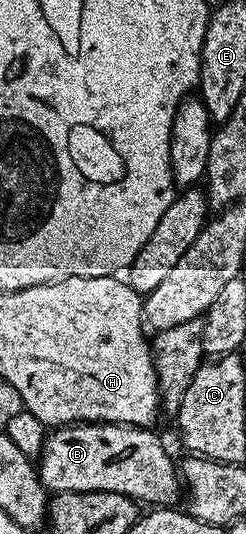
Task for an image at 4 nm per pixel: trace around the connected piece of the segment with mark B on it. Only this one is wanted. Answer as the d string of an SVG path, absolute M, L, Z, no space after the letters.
M77 422L53 427L38 457L40 480L52 494L113 492L126 494L141 505L175 505L182 496L182 477L177 461L168 457L154 433L152 428L136 428L133 424Z

